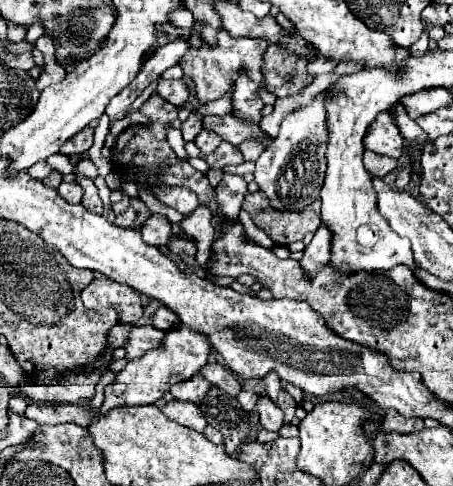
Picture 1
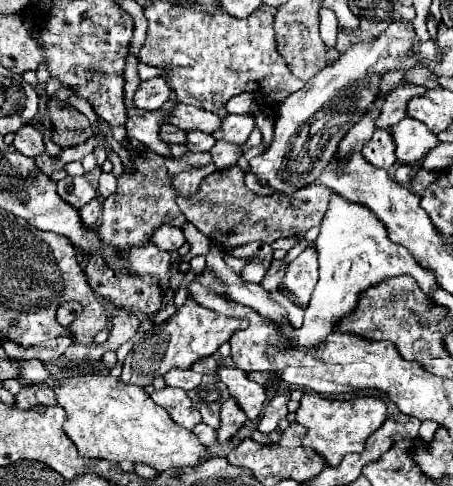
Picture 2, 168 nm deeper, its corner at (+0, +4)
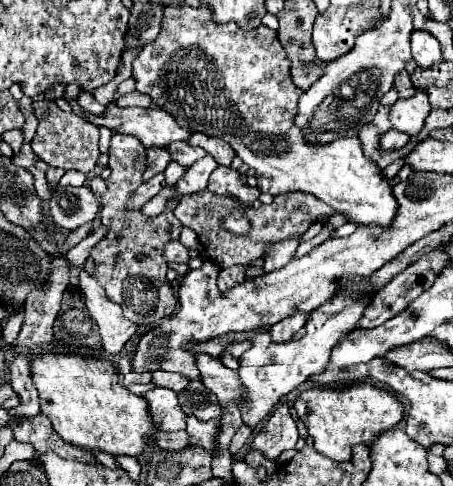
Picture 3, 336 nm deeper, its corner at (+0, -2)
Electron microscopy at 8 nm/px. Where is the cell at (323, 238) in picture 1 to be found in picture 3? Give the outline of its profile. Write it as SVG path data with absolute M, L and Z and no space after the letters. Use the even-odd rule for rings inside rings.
M295 314L293 318L285 318L279 324L271 326L271 340L273 342L287 342L293 338L293 334L305 326L307 314Z

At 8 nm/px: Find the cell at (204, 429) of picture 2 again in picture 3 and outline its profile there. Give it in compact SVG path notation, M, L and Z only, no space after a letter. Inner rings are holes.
M159 430L157 434L153 434L153 442L161 450L183 450L187 446L187 438L189 436L183 430L179 430L179 432L163 432L163 430Z

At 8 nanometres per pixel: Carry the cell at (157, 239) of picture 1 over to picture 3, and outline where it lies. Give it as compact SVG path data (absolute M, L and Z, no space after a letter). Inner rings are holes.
M173 240L169 244L165 244L165 252L163 252L165 260L167 262L189 262L189 250L179 242L179 240Z

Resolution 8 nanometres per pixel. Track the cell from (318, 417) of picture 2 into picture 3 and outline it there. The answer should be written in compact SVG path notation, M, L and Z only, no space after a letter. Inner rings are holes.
M367 382L347 388L309 388L299 394L293 406L303 418L309 436L315 440L315 448L319 450L319 454L335 462L349 462L351 448L355 444L373 442L377 434L397 426L405 416L405 406L397 400L397 396Z

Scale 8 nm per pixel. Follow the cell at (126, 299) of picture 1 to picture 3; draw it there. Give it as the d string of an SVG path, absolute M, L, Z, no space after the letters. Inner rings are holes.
M115 134L109 146L109 168L111 176L105 180L107 190L101 194L101 222L109 226L109 236L101 240L85 262L85 270L93 274L105 288L111 302L123 308L125 318L137 326L155 328L163 318L175 312L175 292L167 280L167 262L163 258L163 248L169 240L177 240L181 234L181 222L163 212L157 218L147 218L139 210L125 210L125 204L133 190L141 184L145 172L145 148L125 134Z

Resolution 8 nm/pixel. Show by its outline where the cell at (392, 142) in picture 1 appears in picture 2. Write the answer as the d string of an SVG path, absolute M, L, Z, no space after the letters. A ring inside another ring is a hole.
M405 118L399 124L389 128L393 142L395 142L395 154L397 160L403 164L415 164L425 158L425 154L437 146L437 136L433 136L425 124L419 120Z

